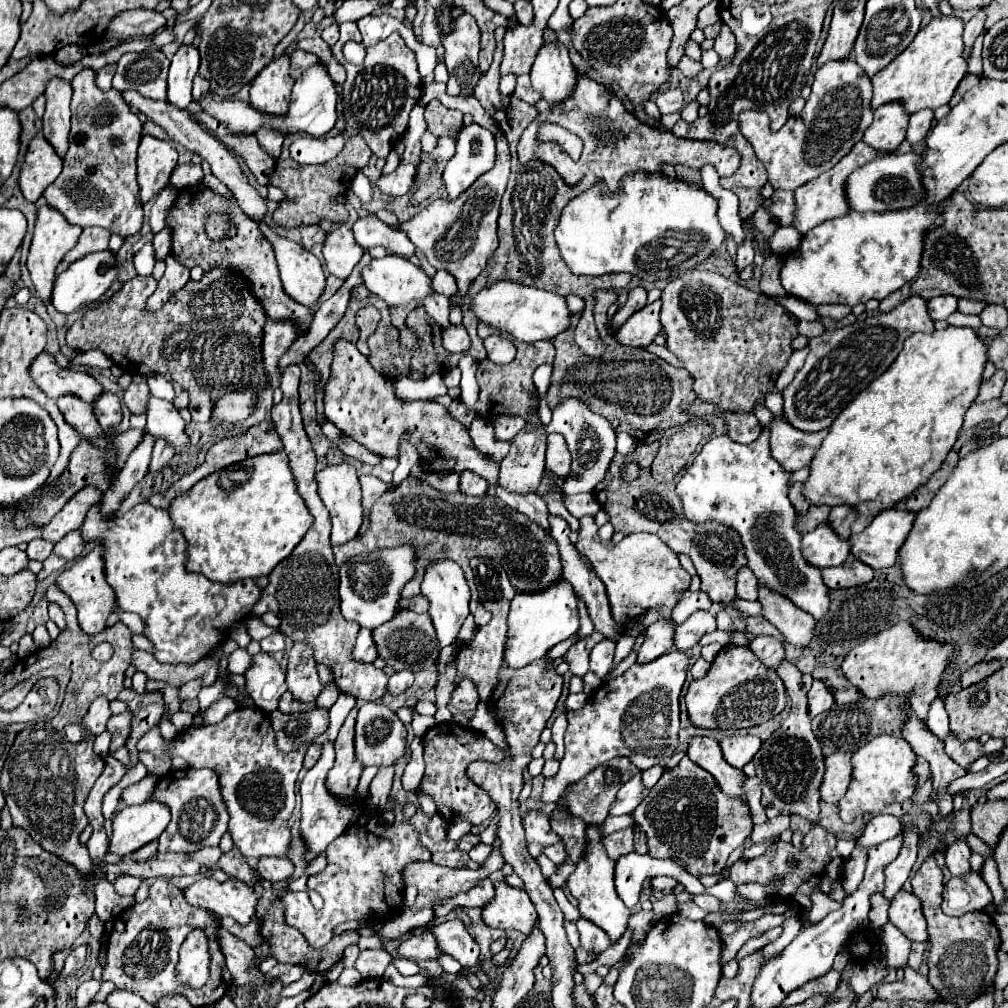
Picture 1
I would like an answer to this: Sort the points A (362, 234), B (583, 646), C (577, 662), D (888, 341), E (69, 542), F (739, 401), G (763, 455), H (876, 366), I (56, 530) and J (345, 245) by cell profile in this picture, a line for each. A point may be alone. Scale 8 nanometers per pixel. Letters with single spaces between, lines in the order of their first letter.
A
B C
D H
E
F
G
I
J

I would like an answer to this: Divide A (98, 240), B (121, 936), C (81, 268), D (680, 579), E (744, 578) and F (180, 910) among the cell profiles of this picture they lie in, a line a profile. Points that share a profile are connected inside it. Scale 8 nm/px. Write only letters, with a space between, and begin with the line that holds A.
A
B F
C
D
E

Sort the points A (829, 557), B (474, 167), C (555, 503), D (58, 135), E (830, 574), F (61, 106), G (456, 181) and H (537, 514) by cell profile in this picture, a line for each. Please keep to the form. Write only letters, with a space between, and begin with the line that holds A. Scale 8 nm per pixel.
A
B G
C
D F
E
H

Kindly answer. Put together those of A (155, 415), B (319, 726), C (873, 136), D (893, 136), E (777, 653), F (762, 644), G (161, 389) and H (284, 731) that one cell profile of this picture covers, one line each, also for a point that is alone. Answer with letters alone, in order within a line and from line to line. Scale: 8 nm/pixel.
A
B H
C D
E F
G

